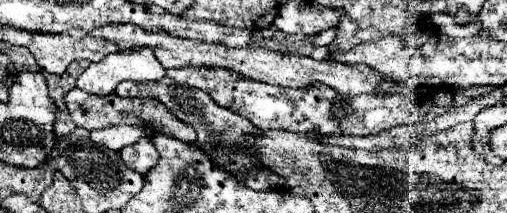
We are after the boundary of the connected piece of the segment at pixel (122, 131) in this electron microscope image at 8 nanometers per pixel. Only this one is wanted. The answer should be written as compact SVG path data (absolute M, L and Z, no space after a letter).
M118 125L118 127L108 127L108 129L98 129L90 133L90 139L96 145L108 147L112 151L120 151L126 145L136 143L140 137L146 137L150 133L146 133L140 127L128 127L128 125Z

